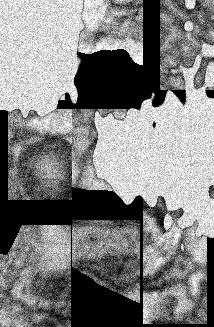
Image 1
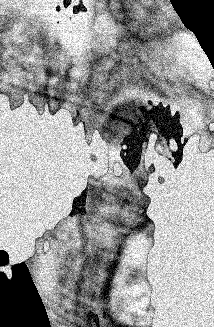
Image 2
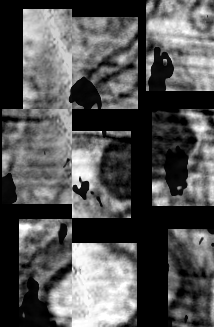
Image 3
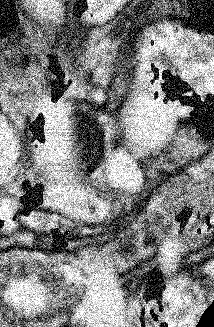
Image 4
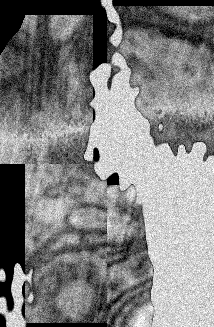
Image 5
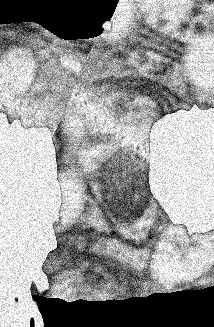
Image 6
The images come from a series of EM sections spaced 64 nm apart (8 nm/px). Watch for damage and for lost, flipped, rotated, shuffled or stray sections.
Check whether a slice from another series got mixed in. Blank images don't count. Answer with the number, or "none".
none

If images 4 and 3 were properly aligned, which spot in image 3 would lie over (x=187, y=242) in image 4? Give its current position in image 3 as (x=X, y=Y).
(x=10, y=141)

